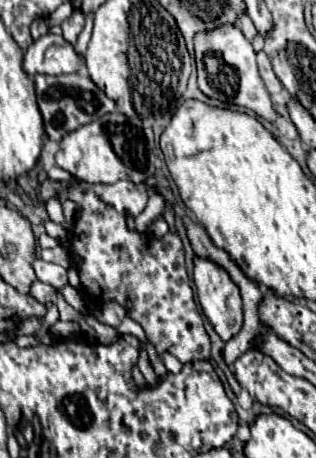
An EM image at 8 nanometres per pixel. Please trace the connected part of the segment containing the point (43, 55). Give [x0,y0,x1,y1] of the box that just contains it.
[24,34,84,74]

